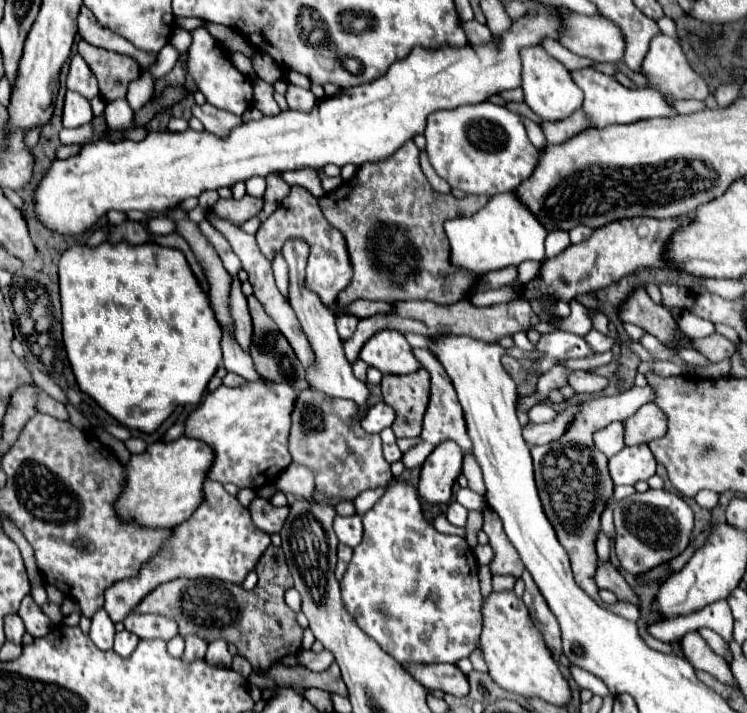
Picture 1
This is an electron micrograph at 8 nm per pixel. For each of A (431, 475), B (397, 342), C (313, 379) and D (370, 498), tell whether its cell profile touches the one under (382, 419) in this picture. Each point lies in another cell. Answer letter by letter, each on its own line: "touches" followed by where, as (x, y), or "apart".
A: apart
B: apart
C: touches (365, 415)
D: apart

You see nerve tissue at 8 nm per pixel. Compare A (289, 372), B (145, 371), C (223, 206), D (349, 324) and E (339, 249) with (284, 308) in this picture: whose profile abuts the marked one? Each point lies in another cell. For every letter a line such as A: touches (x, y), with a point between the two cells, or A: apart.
A: touches (279, 330)
B: apart
C: touches (224, 218)
D: apart
E: touches (261, 251)

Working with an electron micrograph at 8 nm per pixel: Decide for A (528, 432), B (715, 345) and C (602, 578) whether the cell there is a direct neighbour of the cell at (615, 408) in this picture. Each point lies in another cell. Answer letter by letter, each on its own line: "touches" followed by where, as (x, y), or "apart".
A: touches (563, 431)
B: apart
C: touches (594, 576)

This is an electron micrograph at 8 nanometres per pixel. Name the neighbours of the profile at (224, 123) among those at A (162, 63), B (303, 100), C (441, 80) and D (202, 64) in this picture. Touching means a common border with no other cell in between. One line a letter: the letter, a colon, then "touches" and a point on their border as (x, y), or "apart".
A: apart
B: apart
C: touches (222, 136)
D: touches (223, 109)

